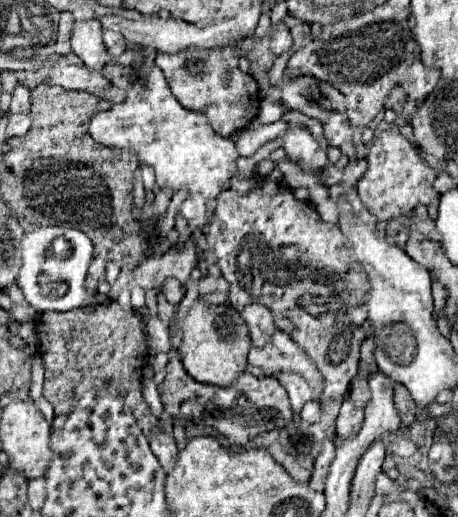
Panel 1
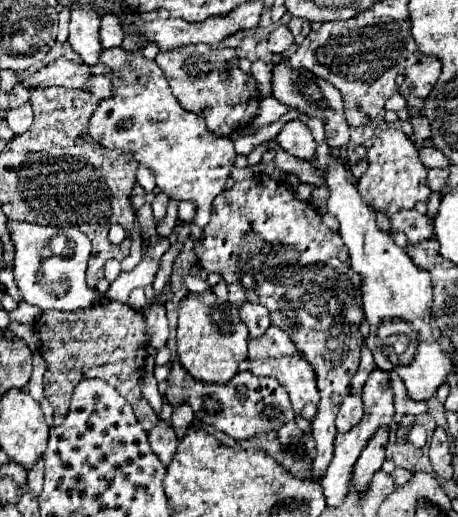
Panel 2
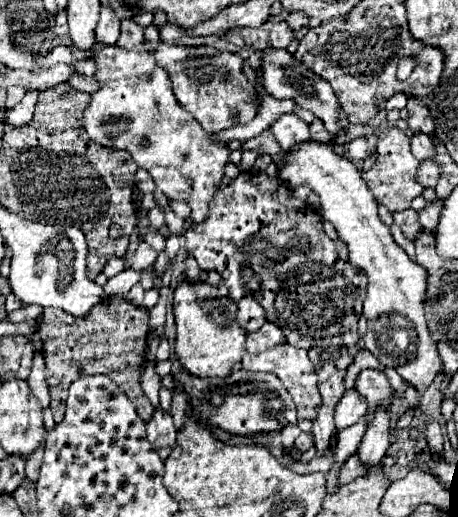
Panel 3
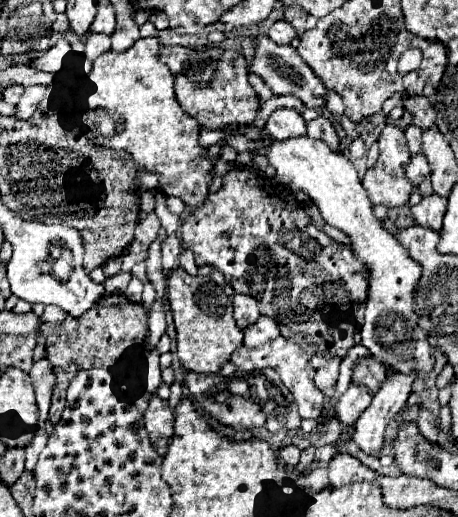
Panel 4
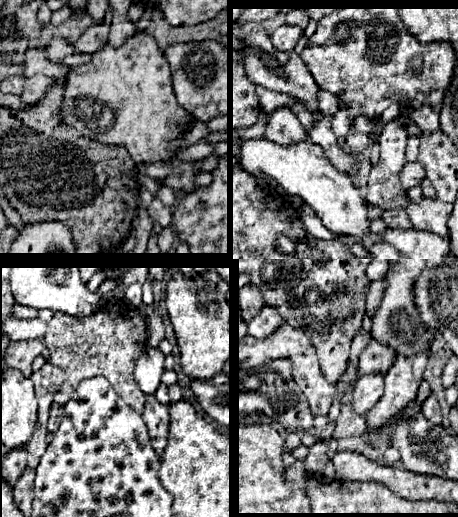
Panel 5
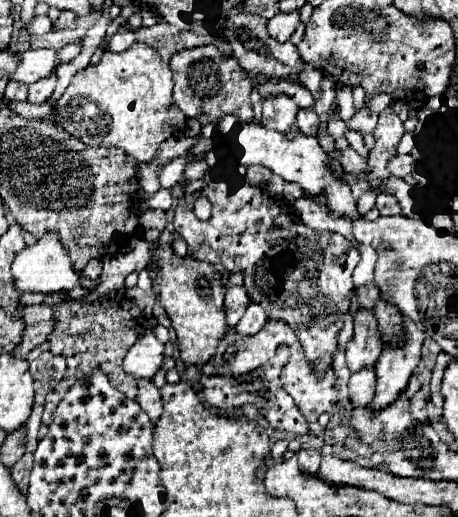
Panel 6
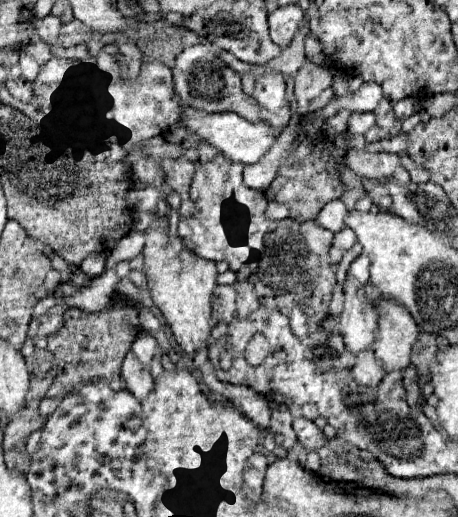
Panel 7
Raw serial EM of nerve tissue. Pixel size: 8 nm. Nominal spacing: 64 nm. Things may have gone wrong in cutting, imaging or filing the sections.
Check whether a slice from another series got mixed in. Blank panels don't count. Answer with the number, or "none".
none

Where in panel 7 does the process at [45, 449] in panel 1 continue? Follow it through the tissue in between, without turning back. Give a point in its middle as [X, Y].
[3, 380]

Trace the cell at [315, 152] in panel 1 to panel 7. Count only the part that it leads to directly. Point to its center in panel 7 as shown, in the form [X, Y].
[269, 90]

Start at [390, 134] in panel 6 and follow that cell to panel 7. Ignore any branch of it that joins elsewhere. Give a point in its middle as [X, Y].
[385, 111]

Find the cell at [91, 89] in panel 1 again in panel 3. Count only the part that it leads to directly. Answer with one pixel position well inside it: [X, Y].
[40, 79]

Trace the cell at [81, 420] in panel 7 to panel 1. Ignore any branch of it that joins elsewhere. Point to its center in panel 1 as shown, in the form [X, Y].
[104, 508]

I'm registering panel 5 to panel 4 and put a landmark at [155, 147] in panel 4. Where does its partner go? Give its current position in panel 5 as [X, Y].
[153, 141]

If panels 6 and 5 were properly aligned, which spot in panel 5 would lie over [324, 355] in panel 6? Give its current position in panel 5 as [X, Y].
[334, 351]

